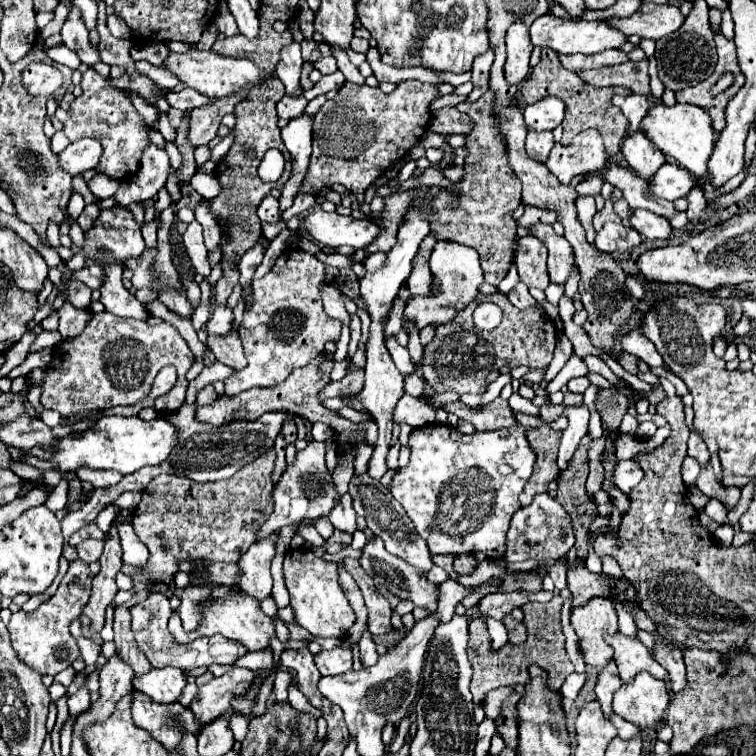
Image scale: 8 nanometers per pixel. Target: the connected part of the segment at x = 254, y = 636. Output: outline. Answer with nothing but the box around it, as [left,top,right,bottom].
[168,583,274,651]

